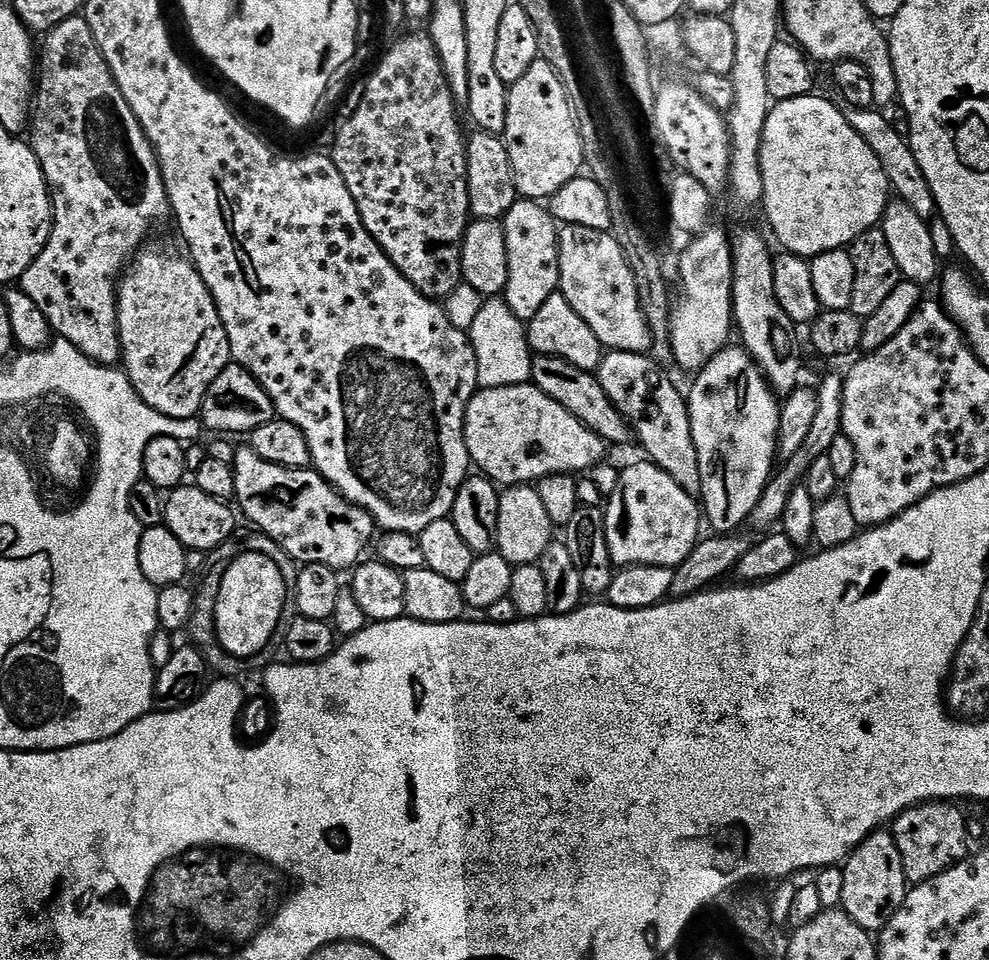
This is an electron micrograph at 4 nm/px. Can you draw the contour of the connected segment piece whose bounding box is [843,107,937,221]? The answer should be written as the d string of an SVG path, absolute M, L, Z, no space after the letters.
M849 108L843 109L844 116L854 126L854 130L878 154L878 162L882 162L882 170L886 170L889 189L898 195L899 203L910 206L918 218L931 221L937 215L936 199L930 190L930 182L926 182L926 174L922 174L922 166L918 166L918 158L914 158L914 150L908 143L907 135L900 132L884 117L885 113L872 108Z

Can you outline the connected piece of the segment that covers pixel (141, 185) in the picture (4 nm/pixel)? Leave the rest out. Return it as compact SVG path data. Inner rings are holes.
M74 15L69 20L64 20L58 26L54 26L43 37L43 40L44 48L42 44L38 52L38 87L34 97L34 107L30 121L30 143L44 171L48 191L52 194L52 229L42 254L38 254L38 258L30 266L30 270L26 270L26 274L22 274L18 287L29 295L31 301L42 310L46 316L46 322L49 323L53 333L59 339L73 344L78 351L89 356L95 364L116 366L122 360L120 329L116 327L118 285L125 275L126 269L135 261L141 249L145 247L144 239L151 234L152 227L155 224L162 223L166 218L169 219L168 191L164 185L160 162L156 157L154 146L146 138L146 134L142 130L130 102L126 102L126 98L122 98L122 90L118 86L118 82L114 82L114 74L110 70L106 58L102 58L100 48L94 42L90 26L85 22L83 15Z

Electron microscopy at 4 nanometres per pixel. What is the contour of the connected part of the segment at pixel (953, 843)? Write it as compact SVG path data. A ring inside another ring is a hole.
M929 802L915 804L897 816L890 825L894 842L898 842L898 854L902 854L902 870L906 870L909 885L921 884L946 870L950 870L958 861L970 852L968 838L968 820L952 802Z

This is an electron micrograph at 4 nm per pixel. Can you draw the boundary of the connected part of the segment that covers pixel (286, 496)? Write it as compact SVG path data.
M244 446L236 452L236 457L231 457L230 460L232 466L232 473L234 474L234 484L236 486L236 495L234 497L235 503L240 503L240 508L244 511L244 516L257 528L260 532L265 532L286 555L292 560L297 560L297 565L303 566L306 564L321 564L322 566L330 566L337 570L343 570L343 568L351 569L354 564L354 559L352 556L356 556L368 543L373 540L378 532L378 525L375 520L372 519L372 515L365 510L365 508L360 508L357 504L352 504L345 496L341 496L319 472L315 470L309 470L308 468L283 468L282 466L274 466L270 462L266 462L262 458L258 458L258 454L250 446Z

